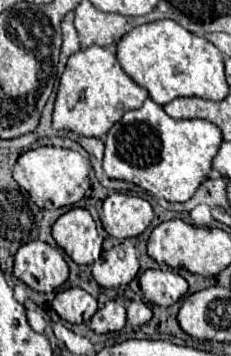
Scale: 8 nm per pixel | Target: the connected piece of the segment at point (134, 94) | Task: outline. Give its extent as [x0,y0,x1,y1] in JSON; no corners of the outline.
[54,45,148,137]

